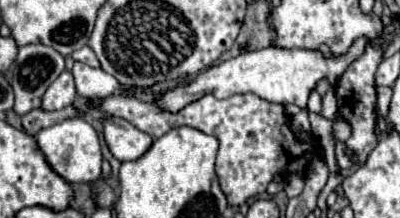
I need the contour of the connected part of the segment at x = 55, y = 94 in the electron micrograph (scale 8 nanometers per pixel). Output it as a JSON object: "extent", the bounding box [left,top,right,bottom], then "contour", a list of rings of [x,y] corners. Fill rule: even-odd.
{"extent":[41,71,77,111],"contour":[[[63,71],[47,89],[47,93],[43,95],[43,105],[41,109],[45,111],[55,111],[55,109],[63,109],[67,105],[73,103],[77,91],[75,91],[75,81],[73,81],[73,73],[71,71]]]}

